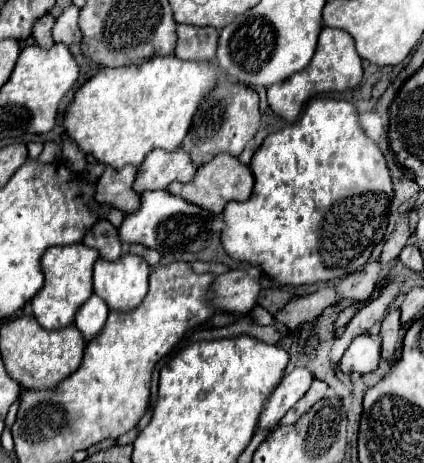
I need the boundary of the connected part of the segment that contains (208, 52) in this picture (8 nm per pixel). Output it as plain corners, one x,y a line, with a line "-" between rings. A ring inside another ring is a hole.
178,24
178,42
174,54
182,60
212,60
218,48
220,32
216,28
198,28

